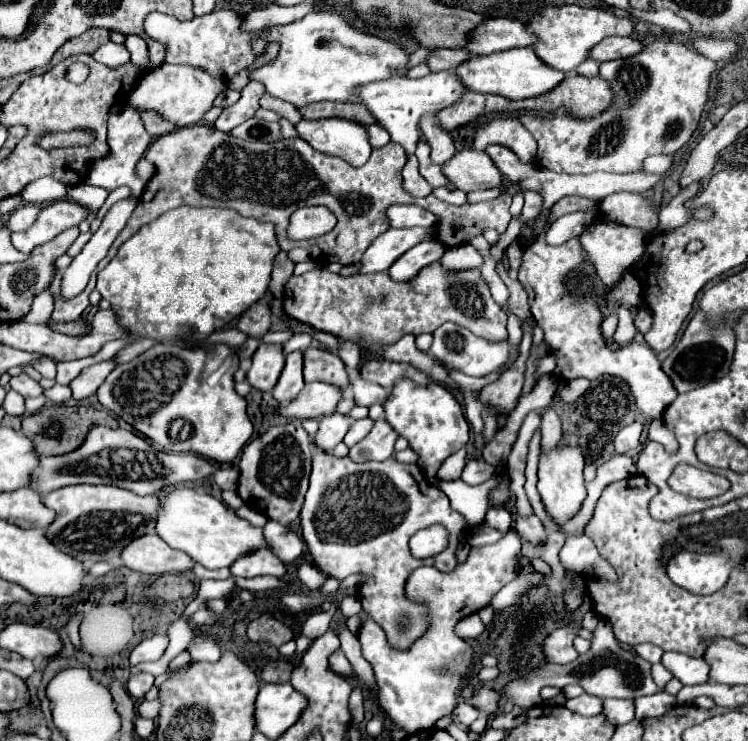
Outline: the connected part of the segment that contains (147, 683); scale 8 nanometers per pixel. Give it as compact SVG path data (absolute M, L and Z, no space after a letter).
M147 672L133 674L133 676L129 676L129 680L127 680L127 690L129 690L129 694L131 694L133 698L141 700L141 698L151 690L153 680L155 680L155 678L153 678L151 674L147 674Z

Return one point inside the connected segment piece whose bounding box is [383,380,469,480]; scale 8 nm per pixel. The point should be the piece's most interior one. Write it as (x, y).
(430, 418)

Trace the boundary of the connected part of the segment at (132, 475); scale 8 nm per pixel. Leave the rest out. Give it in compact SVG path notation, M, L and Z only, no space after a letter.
M95 426L89 430L85 442L77 450L63 456L39 458L39 468L31 474L31 488L37 494L45 496L51 490L69 484L109 484L145 496L145 494L155 494L169 484L195 482L207 478L213 472L215 468L201 456L159 452L131 430L123 430L123 428L109 430L105 426Z

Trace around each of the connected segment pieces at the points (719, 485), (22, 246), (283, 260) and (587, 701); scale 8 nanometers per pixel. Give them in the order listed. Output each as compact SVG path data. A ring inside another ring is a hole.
M679 464L669 478L669 486L685 496L713 498L723 494L729 488L729 482L723 476L699 470L689 464Z
M55 200L47 208L41 210L37 222L29 230L13 232L11 242L19 252L29 254L37 244L51 240L65 228L77 226L89 214L91 214L91 210L87 206L81 206L77 202L67 202L67 200Z
M279 252L275 258L275 264L273 264L273 278L269 284L269 290L275 298L279 298L279 296L283 298L283 288L285 288L285 282L291 278L293 268L295 268L295 262L289 260L287 252Z
M581 694L579 698L573 698L573 700L567 700L565 704L569 710L577 712L577 714L585 714L585 716L595 716L595 714L601 714L603 706L601 706L601 700L595 700L587 694Z

